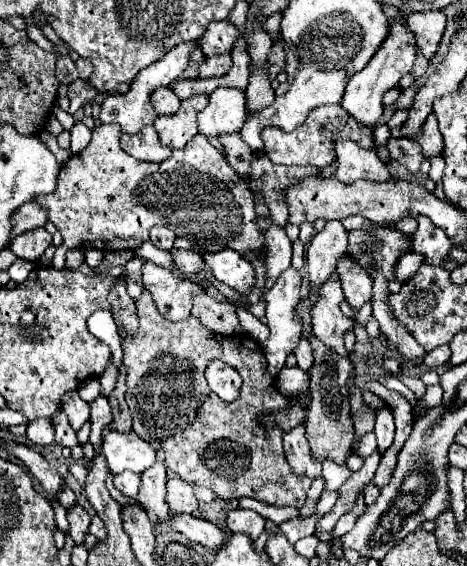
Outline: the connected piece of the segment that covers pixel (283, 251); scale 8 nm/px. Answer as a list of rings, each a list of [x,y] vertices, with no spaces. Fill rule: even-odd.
[[[271,226],[265,236],[265,244],[269,248],[269,254],[267,254],[267,280],[263,286],[263,294],[267,294],[267,290],[271,290],[279,274],[287,266],[291,266],[291,240],[287,238],[283,228]]]

